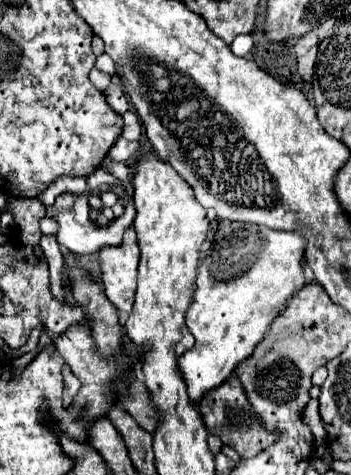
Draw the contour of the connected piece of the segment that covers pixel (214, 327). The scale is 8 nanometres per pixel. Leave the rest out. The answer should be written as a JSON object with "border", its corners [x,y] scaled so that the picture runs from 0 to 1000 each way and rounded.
{"border":[[[689,472],[672,480],[627,480],[610,501],[610,522],[587,535],[575,556],[564,560],[558,581],[558,615],[553,636],[530,657],[530,691],[558,712],[558,724],[530,737],[507,754],[507,779],[536,817],[536,834],[547,851],[564,851],[570,838],[621,817],[638,800],[650,800],[667,775],[695,762],[724,728],[752,712],[769,678],[798,661],[821,623],[866,602],[866,573],[855,564],[855,547],[866,543],[866,505],[843,488],[781,488],[758,476]]]}

